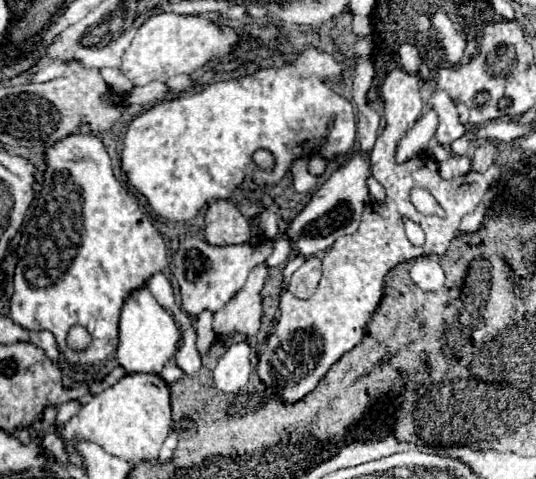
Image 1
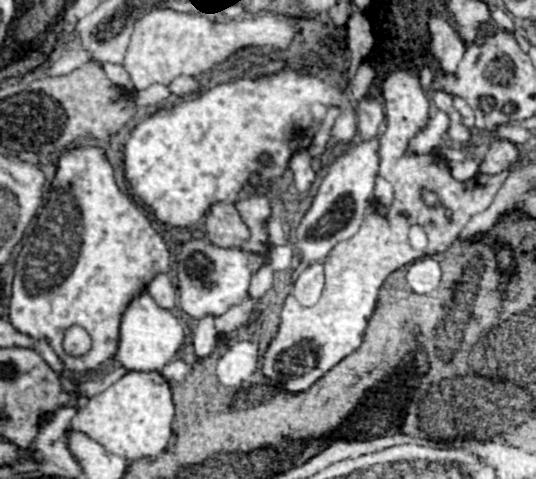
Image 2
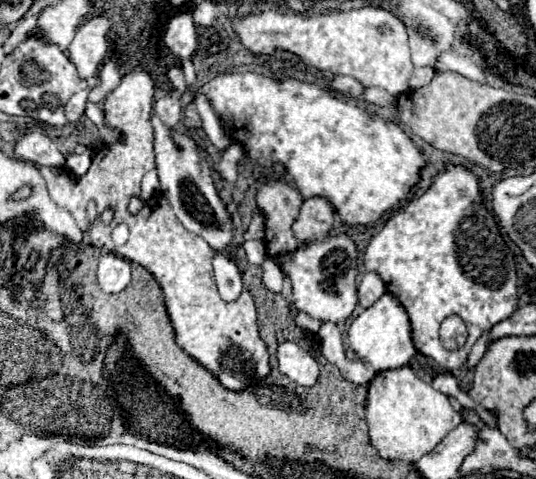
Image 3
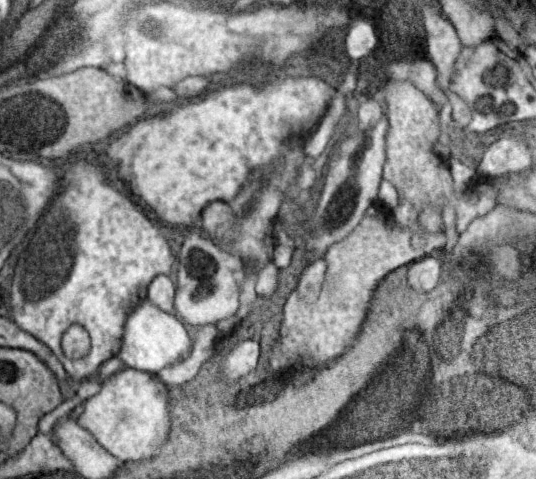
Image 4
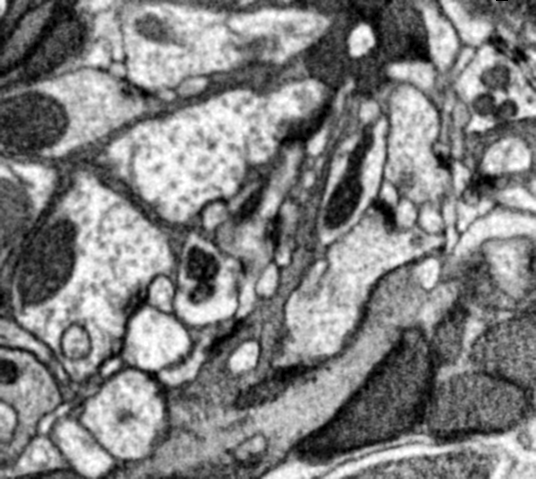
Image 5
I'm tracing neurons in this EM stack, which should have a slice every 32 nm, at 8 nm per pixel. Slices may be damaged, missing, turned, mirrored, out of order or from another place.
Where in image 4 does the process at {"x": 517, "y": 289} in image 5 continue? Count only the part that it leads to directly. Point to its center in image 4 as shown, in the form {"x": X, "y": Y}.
{"x": 507, "y": 262}

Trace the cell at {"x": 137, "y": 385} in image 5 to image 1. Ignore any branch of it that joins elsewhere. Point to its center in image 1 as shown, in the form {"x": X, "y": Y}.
{"x": 132, "y": 421}

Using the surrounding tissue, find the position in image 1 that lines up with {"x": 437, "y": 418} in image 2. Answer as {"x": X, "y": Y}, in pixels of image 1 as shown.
{"x": 436, "y": 422}

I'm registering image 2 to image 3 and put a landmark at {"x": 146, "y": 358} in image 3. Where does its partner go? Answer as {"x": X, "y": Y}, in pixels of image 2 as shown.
{"x": 387, "y": 357}

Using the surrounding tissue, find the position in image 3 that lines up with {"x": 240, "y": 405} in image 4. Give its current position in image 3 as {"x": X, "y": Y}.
{"x": 295, "y": 408}

